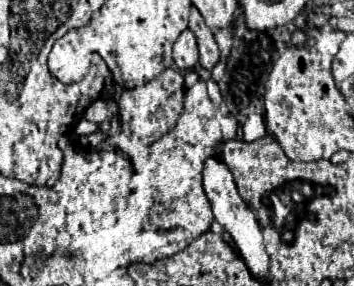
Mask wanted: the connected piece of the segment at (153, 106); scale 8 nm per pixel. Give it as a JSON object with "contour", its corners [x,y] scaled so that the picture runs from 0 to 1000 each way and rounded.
{"contour":[[[460,241],[432,283],[381,304],[381,311],[353,311],[331,353],[336,409],[347,416],[347,458],[359,472],[370,465],[410,465],[410,500],[427,500],[449,486],[460,465],[472,465],[500,402],[517,381],[517,269],[494,241]]]}

